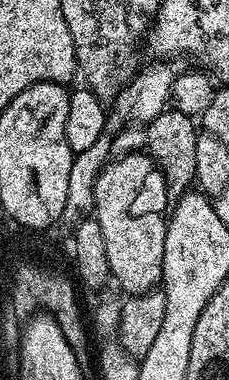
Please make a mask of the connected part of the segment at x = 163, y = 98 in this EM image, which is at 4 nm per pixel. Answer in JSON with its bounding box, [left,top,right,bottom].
[67,60,176,216]

